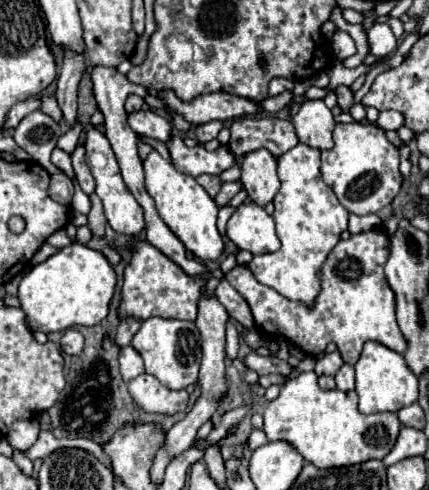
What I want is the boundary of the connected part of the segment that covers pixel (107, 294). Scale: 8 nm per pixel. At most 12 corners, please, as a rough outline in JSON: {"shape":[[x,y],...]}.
{"shape":[[69,244],[19,284],[31,330],[95,326],[117,274]]}

